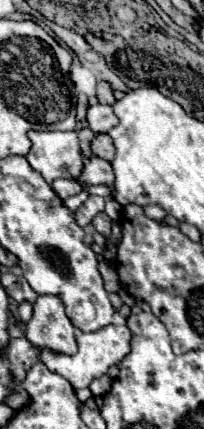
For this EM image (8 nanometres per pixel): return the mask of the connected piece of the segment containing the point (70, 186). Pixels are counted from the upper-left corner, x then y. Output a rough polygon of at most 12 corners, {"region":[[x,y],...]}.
{"region":[[57,179],[52,189],[62,200],[82,192],[80,182]]}

